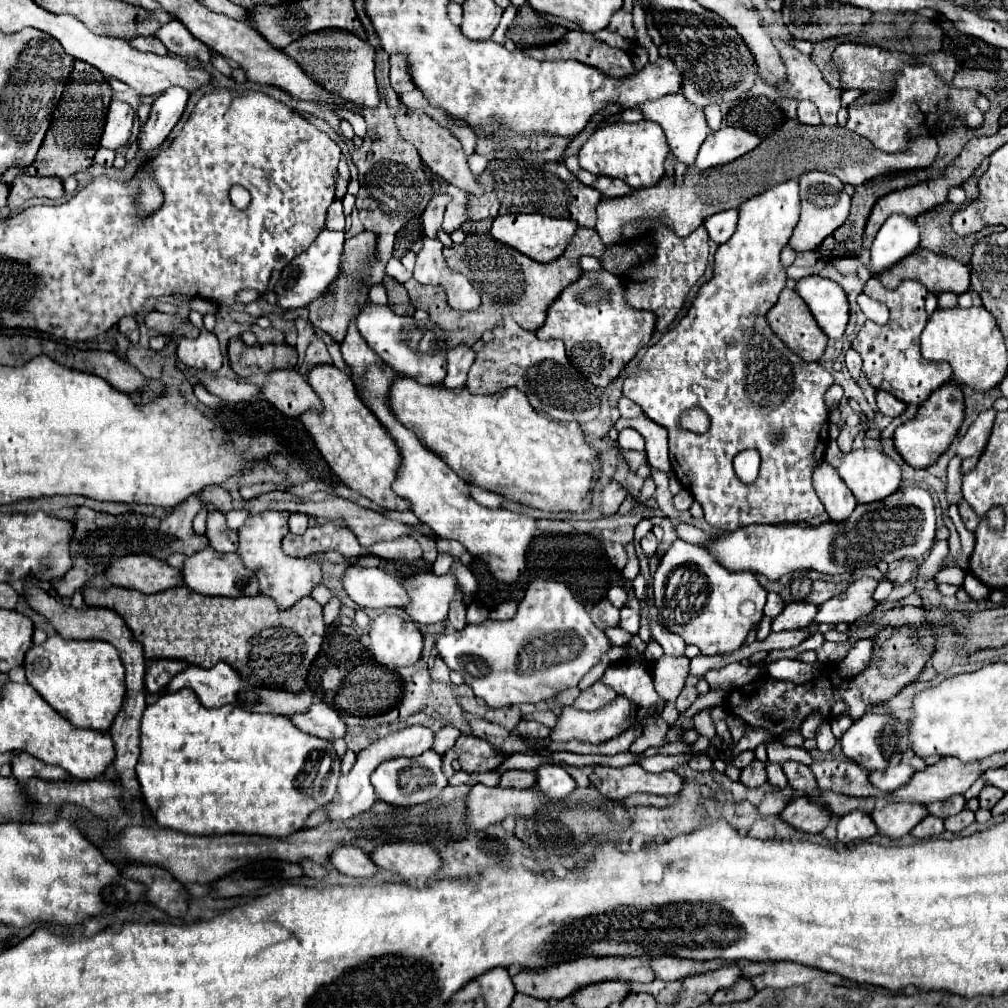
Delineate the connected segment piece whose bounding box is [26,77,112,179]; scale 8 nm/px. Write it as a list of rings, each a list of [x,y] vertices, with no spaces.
[[[86,77],[82,81],[68,83],[52,115],[52,123],[44,137],[44,143],[34,163],[26,169],[26,173],[40,175],[40,177],[66,179],[70,175],[86,171],[94,161],[96,149],[100,147],[100,137],[106,123],[106,109],[110,105],[110,99],[112,99],[112,89],[104,79],[94,81],[92,77]]]

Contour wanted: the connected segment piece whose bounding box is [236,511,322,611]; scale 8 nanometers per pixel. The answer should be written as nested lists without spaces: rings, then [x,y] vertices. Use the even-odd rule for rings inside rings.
[[[262,511],[258,515],[250,515],[246,523],[238,529],[240,545],[236,553],[242,557],[242,565],[246,565],[260,583],[260,595],[270,597],[278,609],[286,611],[294,607],[302,597],[308,597],[318,583],[322,583],[322,567],[314,557],[288,557],[282,551],[282,539],[288,535],[288,513],[282,511]]]

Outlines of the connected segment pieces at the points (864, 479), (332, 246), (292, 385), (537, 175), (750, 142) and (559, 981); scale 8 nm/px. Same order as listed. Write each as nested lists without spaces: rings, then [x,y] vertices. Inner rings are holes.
[[[830,441],[824,459],[828,463],[832,463],[840,477],[846,481],[846,485],[850,487],[850,491],[854,493],[858,503],[872,503],[872,501],[880,501],[888,495],[892,495],[898,487],[900,487],[900,467],[896,461],[892,461],[888,455],[884,455],[880,449],[852,449],[850,453],[842,453],[836,447],[836,441]]]
[[[322,229],[322,233],[314,239],[314,243],[302,255],[294,257],[294,261],[290,261],[290,265],[282,271],[282,277],[274,287],[278,305],[282,309],[298,309],[298,307],[306,307],[312,299],[320,297],[340,271],[342,247],[344,247],[344,233],[342,231]]]
[[[294,369],[268,373],[260,389],[264,397],[288,417],[300,417],[308,409],[320,409],[318,395]]]
[[[520,157],[514,159],[492,159],[488,167],[478,175],[478,181],[486,185],[486,193],[482,197],[468,197],[466,215],[472,221],[494,219],[506,213],[540,213],[548,217],[572,219],[582,227],[596,225],[596,205],[602,195],[582,185],[562,163],[528,163]]]
[[[724,127],[702,143],[694,167],[708,169],[708,167],[716,167],[716,165],[726,165],[726,163],[742,157],[744,153],[752,151],[754,147],[758,147],[760,141],[762,141],[762,137],[748,133],[744,129]]]
[[[578,957],[578,961],[562,961],[562,965],[546,965],[546,969],[528,969],[520,971],[512,977],[516,991],[526,993],[536,999],[566,999],[576,989],[600,983],[600,981],[654,981],[654,971],[650,969],[650,961],[654,957]]]

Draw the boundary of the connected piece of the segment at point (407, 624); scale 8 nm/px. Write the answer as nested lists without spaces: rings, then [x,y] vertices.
[[[382,613],[370,625],[370,651],[380,665],[414,665],[422,655],[422,645],[420,629],[404,617]]]

